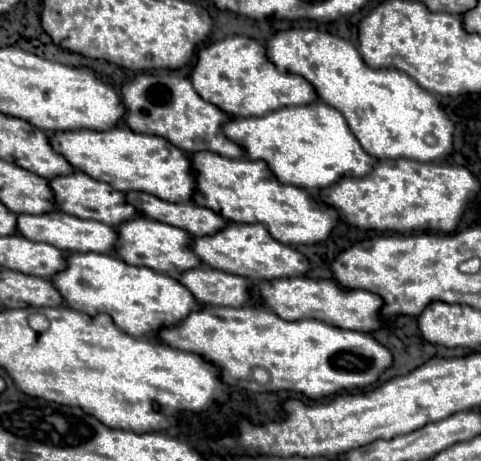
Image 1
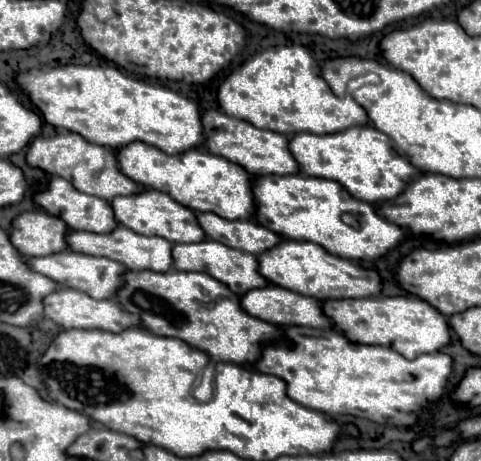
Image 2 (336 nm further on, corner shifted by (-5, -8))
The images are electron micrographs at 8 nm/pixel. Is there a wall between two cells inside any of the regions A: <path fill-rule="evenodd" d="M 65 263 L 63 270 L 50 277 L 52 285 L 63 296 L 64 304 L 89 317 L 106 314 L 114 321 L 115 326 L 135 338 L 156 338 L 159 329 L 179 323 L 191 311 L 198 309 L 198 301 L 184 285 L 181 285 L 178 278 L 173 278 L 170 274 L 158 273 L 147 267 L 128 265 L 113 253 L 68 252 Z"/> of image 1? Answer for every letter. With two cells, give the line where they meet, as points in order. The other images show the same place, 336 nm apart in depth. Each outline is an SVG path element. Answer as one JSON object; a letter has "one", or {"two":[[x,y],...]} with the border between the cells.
{"A":"one"}

